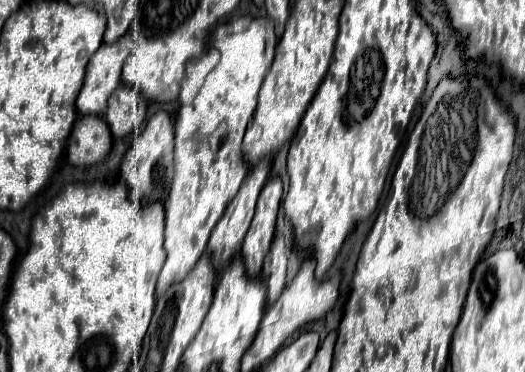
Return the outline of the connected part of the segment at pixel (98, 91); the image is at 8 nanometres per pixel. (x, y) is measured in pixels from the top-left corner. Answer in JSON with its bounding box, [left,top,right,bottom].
[77,33,131,117]

